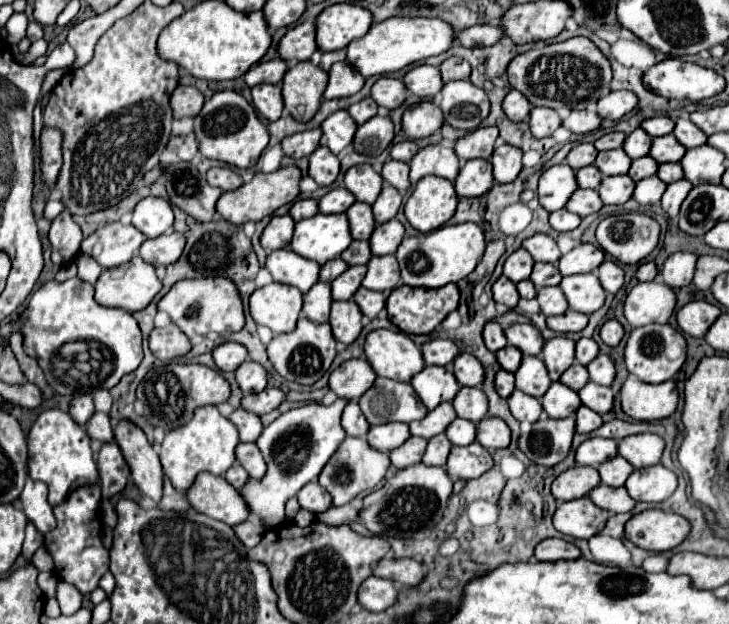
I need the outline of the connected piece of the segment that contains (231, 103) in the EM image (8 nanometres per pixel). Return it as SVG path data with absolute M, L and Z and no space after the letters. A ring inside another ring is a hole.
M234 90L216 92L210 100L204 102L200 114L194 118L194 134L202 156L226 162L228 166L236 168L252 168L268 144L268 130L258 120L254 106Z

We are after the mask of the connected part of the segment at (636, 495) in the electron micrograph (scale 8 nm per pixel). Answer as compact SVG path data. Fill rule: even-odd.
M662 464L634 470L634 474L630 474L630 478L626 480L628 494L638 502L662 502L674 494L676 486L676 474Z

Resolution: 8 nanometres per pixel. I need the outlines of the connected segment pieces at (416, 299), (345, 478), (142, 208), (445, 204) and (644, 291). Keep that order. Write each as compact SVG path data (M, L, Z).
M446 284L442 288L412 288L412 286L398 286L390 292L386 300L388 318L394 326L398 326L406 334L430 334L452 310L458 308L458 286Z
M344 438L342 446L338 446L338 450L334 452L334 458L330 458L330 462L322 468L318 482L332 496L332 506L342 506L356 498L358 494L376 488L376 484L384 478L388 468L390 468L388 454L374 450L364 438Z
M148 196L140 200L132 212L132 224L146 236L146 238L158 238L172 230L174 214L172 206L164 198Z
M430 176L414 186L404 206L404 214L418 232L432 232L454 216L456 204L458 194L454 192L454 184L446 178Z
M652 280L652 282L638 282L626 296L624 302L624 316L628 320L630 326L638 328L638 326L646 326L646 324L666 324L668 318L672 316L672 310L676 306L676 294L672 292L670 286L666 286L660 280Z

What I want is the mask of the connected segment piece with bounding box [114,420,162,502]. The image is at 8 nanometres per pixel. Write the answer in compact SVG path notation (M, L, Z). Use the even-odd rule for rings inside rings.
M120 420L114 428L114 440L132 470L134 484L142 494L158 502L162 496L162 466L142 428L132 420Z

